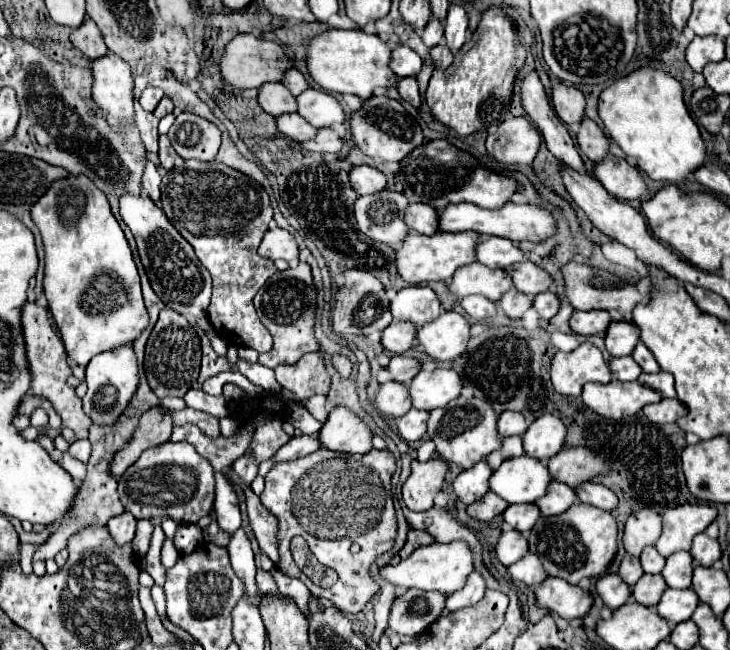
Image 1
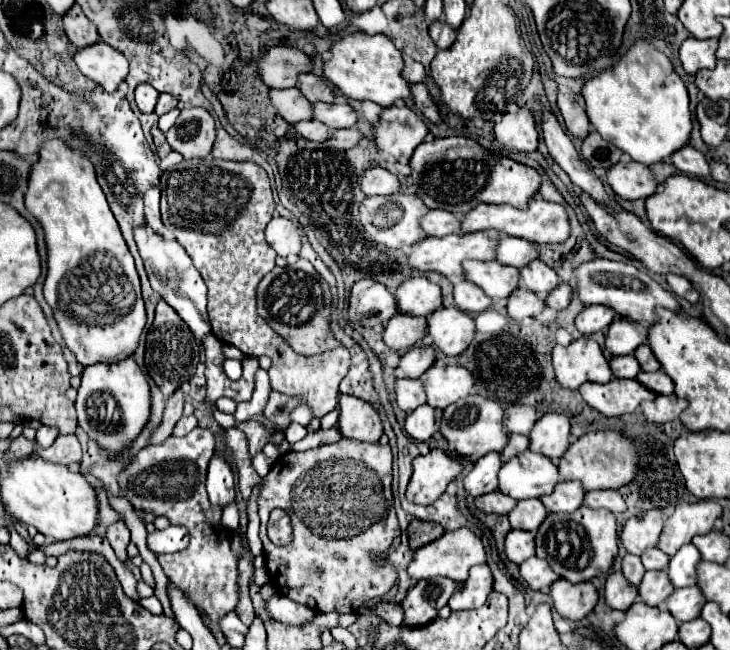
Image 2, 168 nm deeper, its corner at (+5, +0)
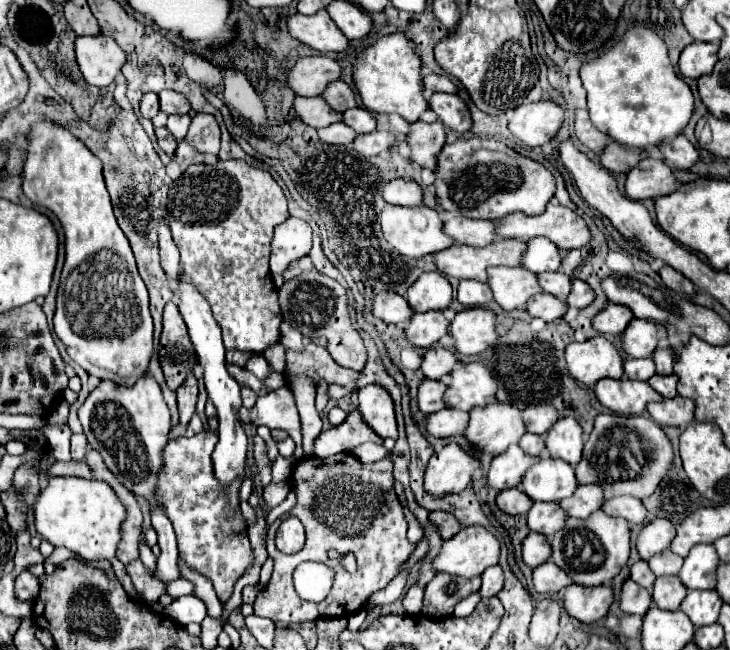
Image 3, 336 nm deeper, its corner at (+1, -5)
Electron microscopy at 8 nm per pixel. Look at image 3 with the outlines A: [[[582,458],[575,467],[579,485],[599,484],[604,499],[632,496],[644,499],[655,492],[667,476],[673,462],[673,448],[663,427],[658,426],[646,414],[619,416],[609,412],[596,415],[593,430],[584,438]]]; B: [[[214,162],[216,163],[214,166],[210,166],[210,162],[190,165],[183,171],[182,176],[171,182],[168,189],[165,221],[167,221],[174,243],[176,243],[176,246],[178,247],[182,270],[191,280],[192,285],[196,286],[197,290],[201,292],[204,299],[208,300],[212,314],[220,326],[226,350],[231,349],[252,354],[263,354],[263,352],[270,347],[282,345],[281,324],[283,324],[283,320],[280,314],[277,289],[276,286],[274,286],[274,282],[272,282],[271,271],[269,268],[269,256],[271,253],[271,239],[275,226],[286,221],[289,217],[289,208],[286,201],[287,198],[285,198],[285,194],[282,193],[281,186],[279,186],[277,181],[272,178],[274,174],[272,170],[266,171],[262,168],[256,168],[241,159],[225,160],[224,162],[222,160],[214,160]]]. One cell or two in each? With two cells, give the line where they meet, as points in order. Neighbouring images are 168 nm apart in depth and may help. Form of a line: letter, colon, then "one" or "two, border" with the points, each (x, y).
A: one
B: one

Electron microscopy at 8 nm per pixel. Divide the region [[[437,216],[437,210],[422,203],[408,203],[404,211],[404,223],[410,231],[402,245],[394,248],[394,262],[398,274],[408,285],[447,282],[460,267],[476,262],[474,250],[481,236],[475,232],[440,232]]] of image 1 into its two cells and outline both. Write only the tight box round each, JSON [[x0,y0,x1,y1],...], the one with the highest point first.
[[404,203,440,235],[394,230,481,285]]

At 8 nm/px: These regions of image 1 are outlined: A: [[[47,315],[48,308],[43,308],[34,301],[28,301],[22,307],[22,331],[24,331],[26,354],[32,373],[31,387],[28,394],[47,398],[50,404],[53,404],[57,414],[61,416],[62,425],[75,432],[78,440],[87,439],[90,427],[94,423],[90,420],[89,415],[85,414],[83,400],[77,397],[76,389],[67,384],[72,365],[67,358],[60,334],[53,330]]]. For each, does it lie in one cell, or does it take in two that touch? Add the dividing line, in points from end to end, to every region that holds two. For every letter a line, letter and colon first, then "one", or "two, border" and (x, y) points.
A: one

